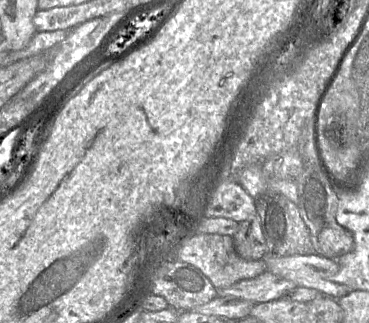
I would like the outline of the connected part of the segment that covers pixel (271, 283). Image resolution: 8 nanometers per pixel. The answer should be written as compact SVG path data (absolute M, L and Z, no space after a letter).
M268 270L255 278L241 280L217 290L217 296L251 301L254 304L280 299L293 290L294 282L279 277Z

